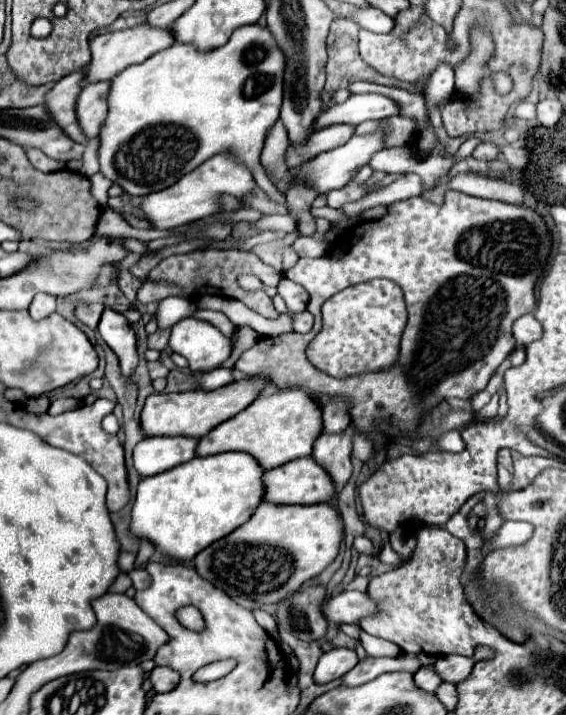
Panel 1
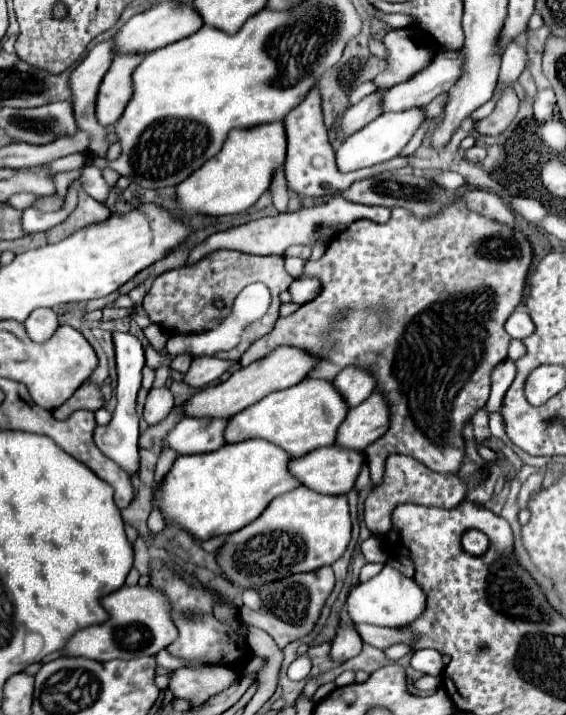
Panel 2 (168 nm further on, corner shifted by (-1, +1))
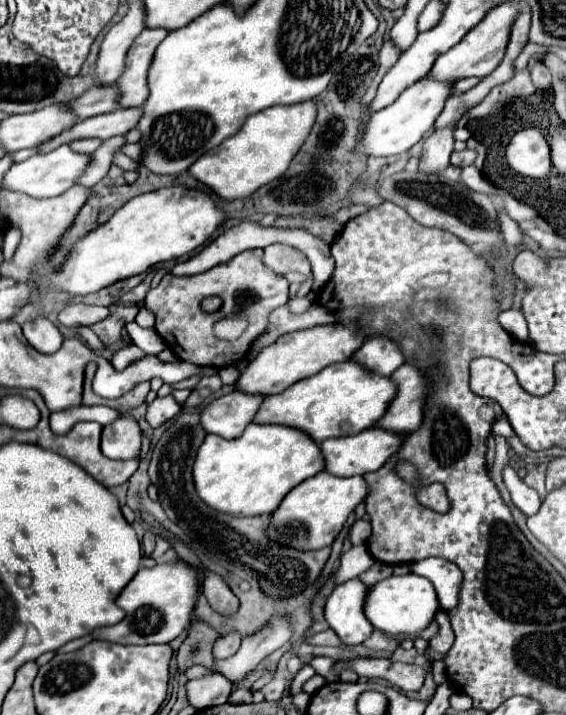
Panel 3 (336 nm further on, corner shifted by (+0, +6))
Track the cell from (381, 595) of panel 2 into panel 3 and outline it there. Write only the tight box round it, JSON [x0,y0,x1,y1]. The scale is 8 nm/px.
[365,573,439,637]

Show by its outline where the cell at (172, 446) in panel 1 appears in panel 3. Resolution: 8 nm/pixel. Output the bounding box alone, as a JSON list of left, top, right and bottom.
[201,391,265,439]

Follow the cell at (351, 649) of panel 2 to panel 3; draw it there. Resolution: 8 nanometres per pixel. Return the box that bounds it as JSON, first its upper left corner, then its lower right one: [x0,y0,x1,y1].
[325,579,373,645]

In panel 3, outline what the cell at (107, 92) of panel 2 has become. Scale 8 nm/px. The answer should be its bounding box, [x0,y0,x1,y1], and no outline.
[117,29,167,107]

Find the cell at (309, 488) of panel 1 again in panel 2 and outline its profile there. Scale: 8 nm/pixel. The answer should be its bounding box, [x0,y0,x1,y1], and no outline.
[288,446,364,496]

